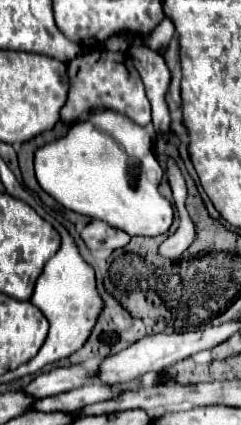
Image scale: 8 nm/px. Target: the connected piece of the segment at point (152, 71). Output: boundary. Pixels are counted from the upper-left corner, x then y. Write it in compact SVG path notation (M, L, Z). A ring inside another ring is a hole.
M135 43L131 47L131 55L133 55L133 63L145 83L147 97L151 101L155 131L167 133L171 119L169 119L169 109L165 105L165 93L167 93L171 75L165 65L165 59L161 57L161 53L155 53L139 43Z

